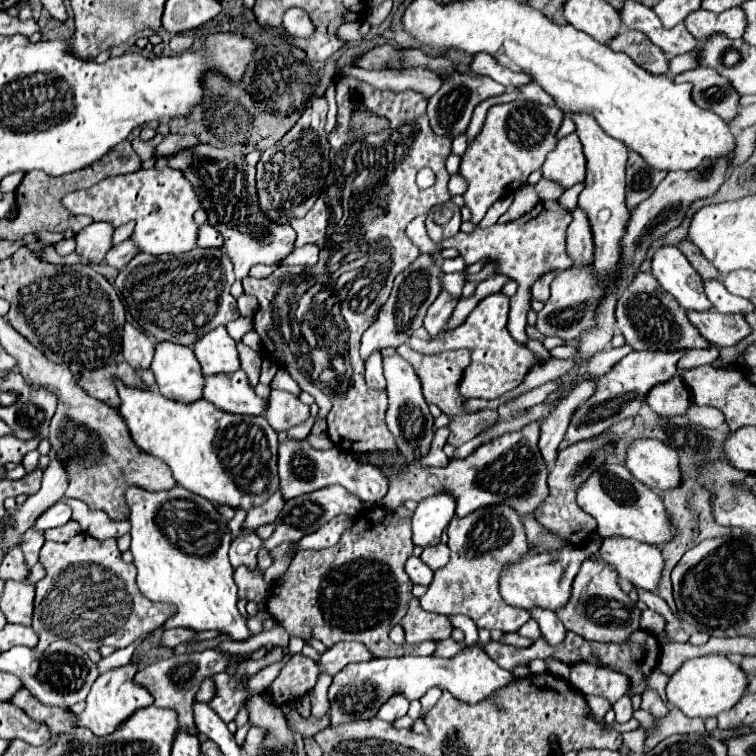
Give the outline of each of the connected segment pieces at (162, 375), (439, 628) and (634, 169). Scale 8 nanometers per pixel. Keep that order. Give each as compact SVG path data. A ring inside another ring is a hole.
M158 342L150 370L156 376L162 396L184 402L202 396L202 368L192 348L174 342Z
M416 596L410 600L408 612L400 624L404 626L405 642L408 644L445 640L454 630L448 616L424 612L420 606L420 600Z
M630 152L628 166L626 166L626 200L628 208L636 208L642 200L646 200L654 188L664 180L668 172L648 168L640 154Z

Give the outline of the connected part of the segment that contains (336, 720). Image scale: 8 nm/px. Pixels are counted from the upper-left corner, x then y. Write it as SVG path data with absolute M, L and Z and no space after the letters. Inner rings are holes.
M478 644L462 648L452 658L432 658L432 656L404 655L394 658L376 658L370 662L354 662L344 666L338 674L332 678L332 686L328 690L330 700L330 726L340 726L346 722L354 722L360 718L374 718L378 708L400 688L408 696L408 700L420 698L428 688L428 692L422 696L422 712L420 718L436 704L442 690L450 690L458 700L464 700L468 704L478 704L480 700L488 698L496 688L502 688L504 684L512 682L514 676L500 668L490 656L480 650ZM440 686L440 688L432 688Z

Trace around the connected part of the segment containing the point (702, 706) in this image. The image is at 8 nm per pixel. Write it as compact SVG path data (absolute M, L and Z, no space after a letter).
M708 654L700 658L686 660L668 680L666 696L668 704L682 710L686 716L712 718L720 712L730 710L746 692L746 676L740 666L732 664L724 654Z

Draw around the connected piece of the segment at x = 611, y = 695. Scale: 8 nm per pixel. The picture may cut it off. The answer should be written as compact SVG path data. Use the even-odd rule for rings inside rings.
M598 668L598 688L596 692L584 692L606 698L610 704L614 704L622 694L630 690L630 680L622 672L616 672L612 668Z

